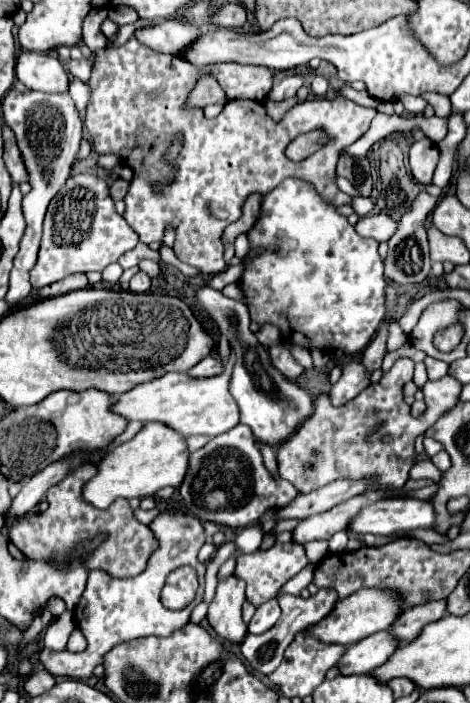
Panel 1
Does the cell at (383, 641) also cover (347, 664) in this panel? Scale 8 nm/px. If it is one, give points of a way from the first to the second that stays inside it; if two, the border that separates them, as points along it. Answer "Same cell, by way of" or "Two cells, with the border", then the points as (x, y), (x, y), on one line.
Same cell, by way of (358, 661)

